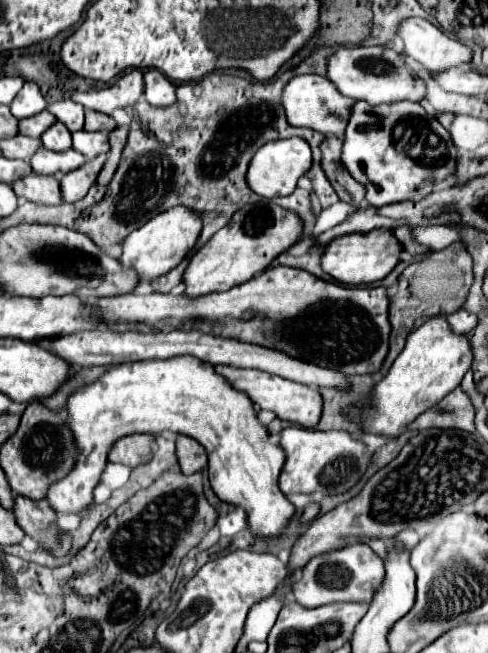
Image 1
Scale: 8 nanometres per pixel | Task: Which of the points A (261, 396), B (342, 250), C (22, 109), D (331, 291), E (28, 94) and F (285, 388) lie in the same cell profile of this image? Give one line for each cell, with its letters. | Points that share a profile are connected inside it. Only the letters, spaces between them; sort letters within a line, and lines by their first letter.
A F
B
C E
D

